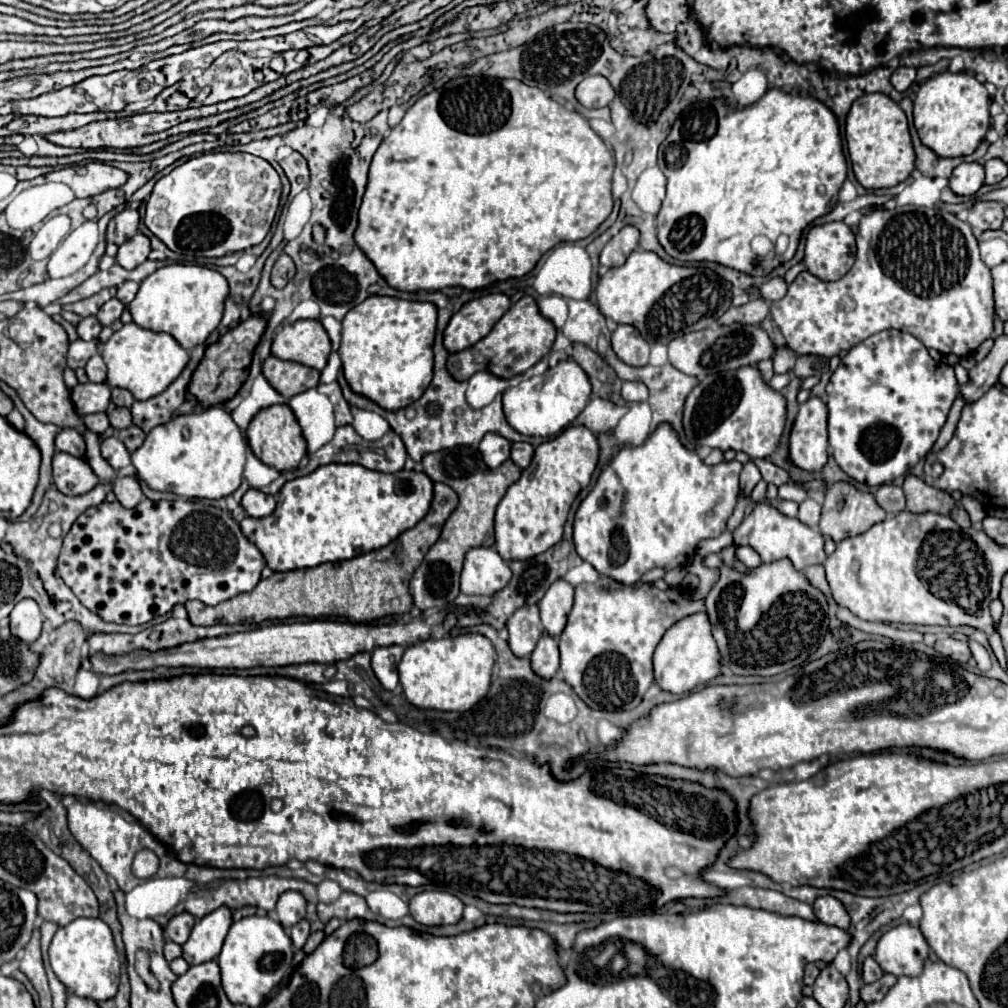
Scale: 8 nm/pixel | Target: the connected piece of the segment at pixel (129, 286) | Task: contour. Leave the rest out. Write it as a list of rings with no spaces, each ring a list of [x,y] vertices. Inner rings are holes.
[[[124,282],[122,286],[118,286],[116,298],[118,298],[124,306],[128,306],[128,304],[134,300],[136,292],[138,292],[138,282]]]

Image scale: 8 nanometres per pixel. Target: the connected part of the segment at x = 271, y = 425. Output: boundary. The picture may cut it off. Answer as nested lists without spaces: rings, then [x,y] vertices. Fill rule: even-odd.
[[[274,404],[274,406],[258,412],[246,430],[246,438],[248,438],[248,444],[254,452],[254,456],[258,460],[262,460],[264,464],[276,468],[278,472],[298,468],[302,458],[306,456],[306,440],[302,436],[302,430],[296,422],[294,412],[290,410],[288,404]]]

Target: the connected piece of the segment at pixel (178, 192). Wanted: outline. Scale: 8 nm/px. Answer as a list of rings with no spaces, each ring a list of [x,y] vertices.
[[[200,154],[162,176],[146,202],[144,224],[176,254],[222,258],[258,246],[276,216],[282,184],[276,170],[252,154]]]

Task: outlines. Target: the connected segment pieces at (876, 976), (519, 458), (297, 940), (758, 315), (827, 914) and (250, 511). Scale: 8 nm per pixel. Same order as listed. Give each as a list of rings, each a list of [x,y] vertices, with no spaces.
[[[868,956],[866,960],[864,960],[864,964],[862,964],[862,980],[866,982],[866,984],[870,984],[870,982],[876,982],[876,980],[880,980],[882,978],[882,968],[876,964],[876,960],[872,958],[872,956]]]
[[[514,442],[512,444],[512,456],[510,456],[520,468],[528,468],[528,464],[534,458],[534,446],[528,442]]]
[[[300,920],[300,922],[290,930],[290,940],[292,940],[292,944],[294,944],[296,950],[300,950],[300,948],[304,946],[304,942],[308,940],[308,936],[310,936],[310,924],[308,924],[308,920]]]
[[[750,300],[744,306],[730,308],[726,314],[718,318],[718,324],[730,326],[734,322],[738,324],[760,324],[768,316],[768,302],[766,300]]]
[[[822,896],[818,898],[814,904],[814,914],[816,918],[822,922],[822,924],[828,924],[828,926],[836,926],[840,930],[848,930],[850,928],[850,916],[848,912],[844,910],[844,906],[832,898],[832,896]]]
[[[250,488],[250,490],[242,496],[242,502],[240,502],[240,504],[242,504],[246,516],[252,516],[252,518],[268,516],[268,514],[272,514],[274,508],[276,508],[274,496],[264,494],[262,490],[254,490],[254,488]]]

